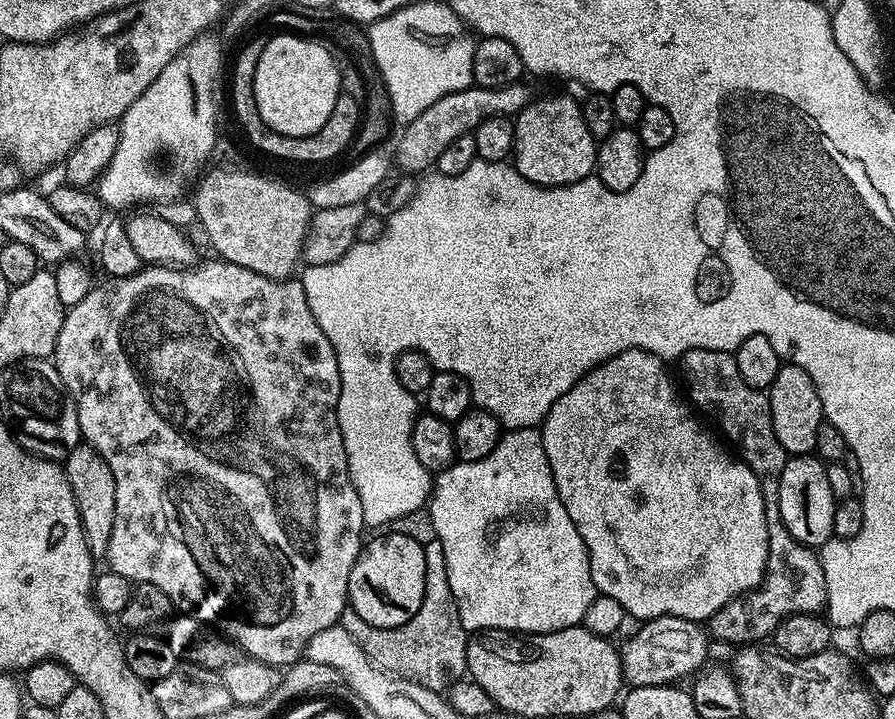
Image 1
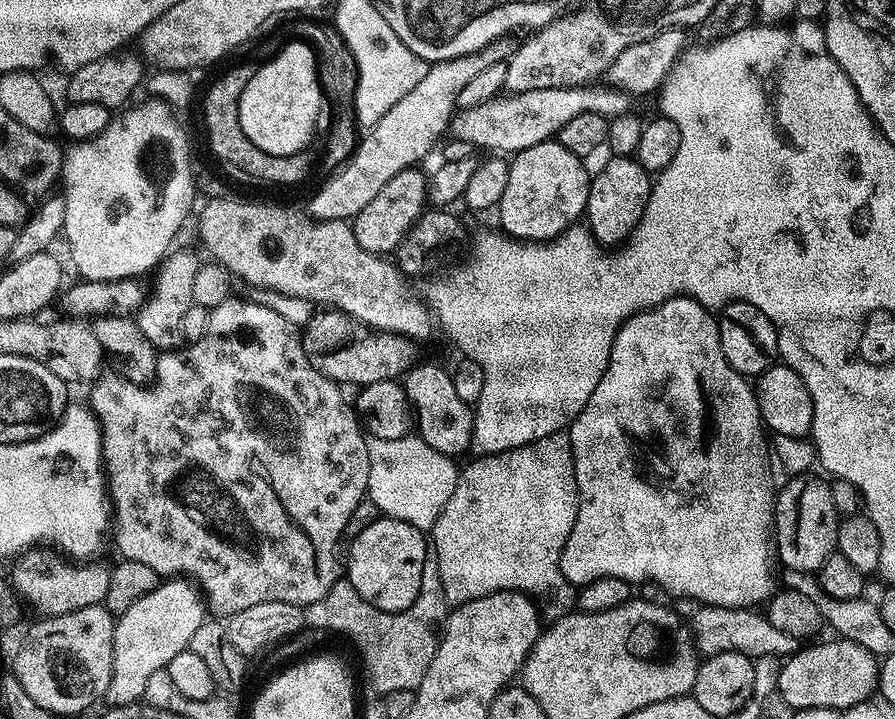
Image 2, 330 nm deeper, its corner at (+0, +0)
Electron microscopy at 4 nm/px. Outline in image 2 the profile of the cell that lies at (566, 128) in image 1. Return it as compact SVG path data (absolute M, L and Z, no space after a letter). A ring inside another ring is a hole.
M559 139L543 140L538 146L530 146L526 150L515 153L510 160L510 182L506 182L506 190L502 193L498 205L500 212L499 227L509 236L517 240L553 240L577 223L576 220L585 215L588 206L588 185L590 172L584 169L585 161L581 157L570 154Z

